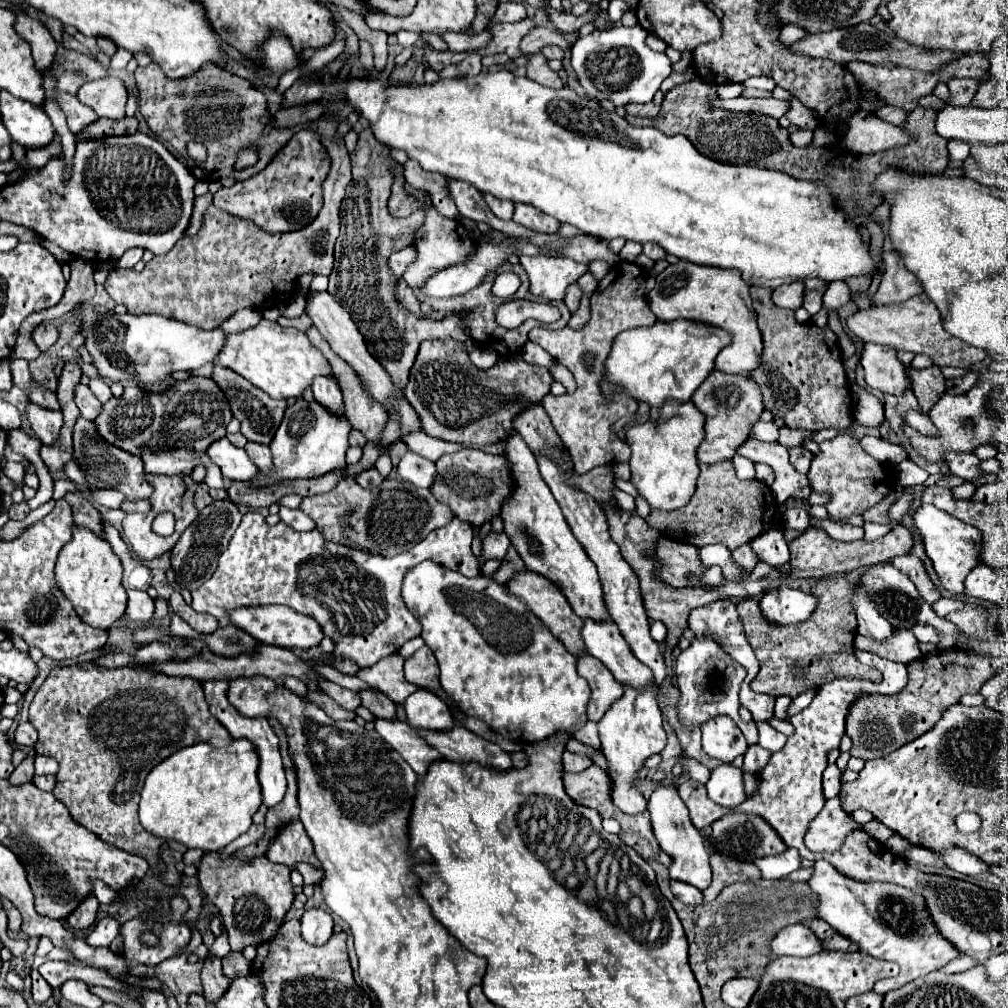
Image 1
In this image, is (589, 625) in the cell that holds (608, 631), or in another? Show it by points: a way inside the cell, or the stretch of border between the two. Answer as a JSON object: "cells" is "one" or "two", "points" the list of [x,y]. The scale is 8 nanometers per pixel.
{"cells":"one","points":[[598,631]]}

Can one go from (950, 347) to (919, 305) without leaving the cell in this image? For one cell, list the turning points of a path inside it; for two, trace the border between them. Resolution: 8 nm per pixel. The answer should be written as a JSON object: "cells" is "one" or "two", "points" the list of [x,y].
{"cells":"one","points":[[930,337],[928,315]]}

